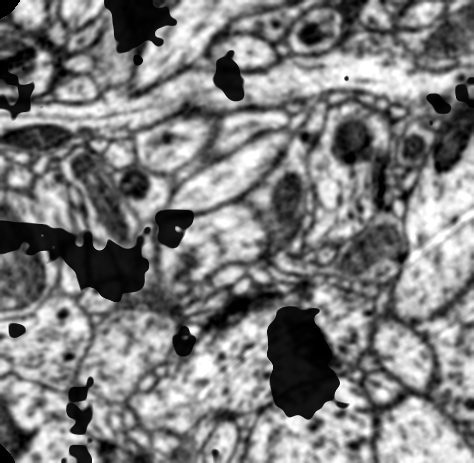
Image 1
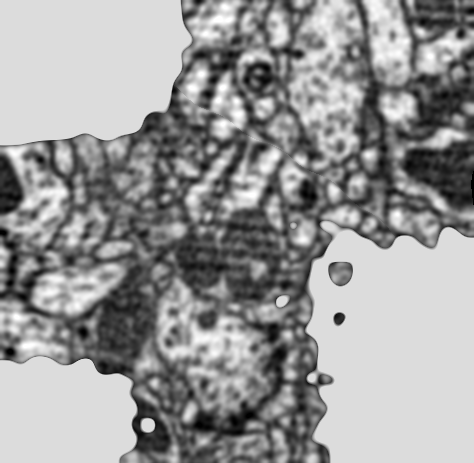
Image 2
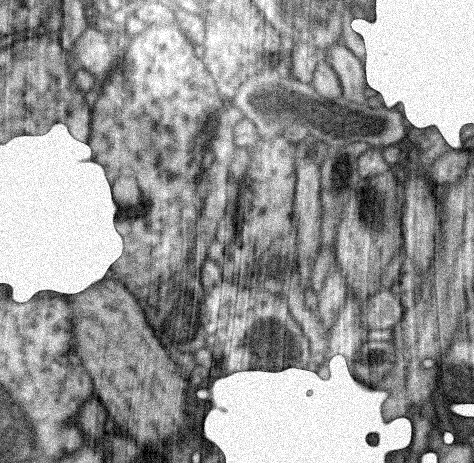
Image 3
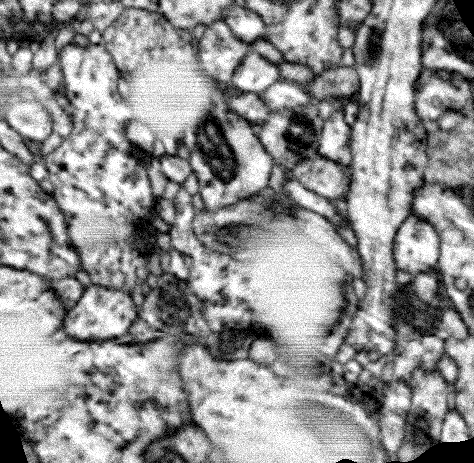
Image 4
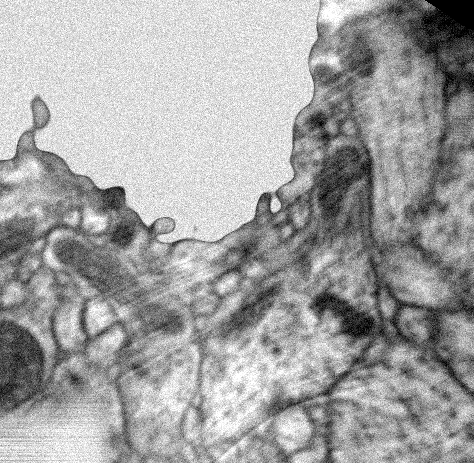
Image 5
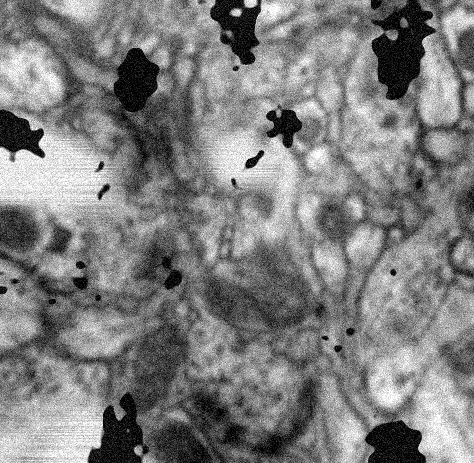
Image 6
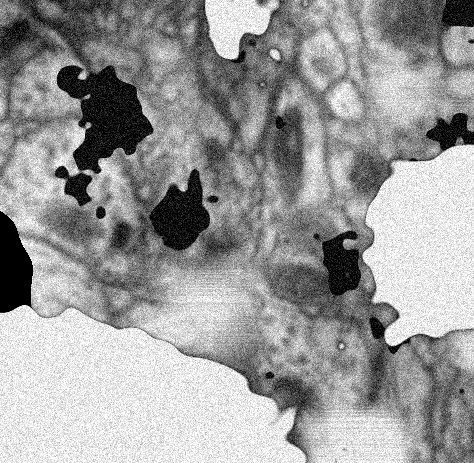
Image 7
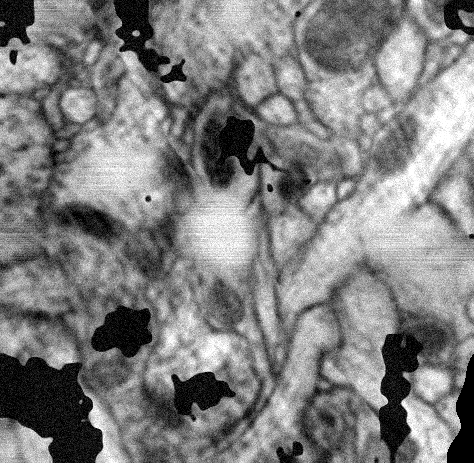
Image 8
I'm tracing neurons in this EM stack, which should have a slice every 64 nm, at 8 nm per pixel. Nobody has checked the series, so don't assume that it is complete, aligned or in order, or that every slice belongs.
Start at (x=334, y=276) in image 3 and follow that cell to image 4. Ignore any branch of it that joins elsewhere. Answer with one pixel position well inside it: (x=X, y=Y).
(x=319, y=206)

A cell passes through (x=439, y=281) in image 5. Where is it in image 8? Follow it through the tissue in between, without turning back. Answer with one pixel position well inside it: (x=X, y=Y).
(x=36, y=285)

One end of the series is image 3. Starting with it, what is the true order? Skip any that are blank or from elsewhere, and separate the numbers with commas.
3, 5, 1, 8, 4, 7, 6, 2

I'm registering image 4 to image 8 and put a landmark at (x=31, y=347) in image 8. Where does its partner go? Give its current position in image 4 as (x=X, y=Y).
(x=163, y=367)

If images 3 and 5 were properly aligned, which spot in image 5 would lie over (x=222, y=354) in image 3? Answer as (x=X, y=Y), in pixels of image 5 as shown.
(x=312, y=125)

